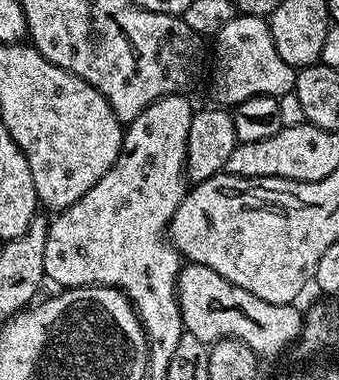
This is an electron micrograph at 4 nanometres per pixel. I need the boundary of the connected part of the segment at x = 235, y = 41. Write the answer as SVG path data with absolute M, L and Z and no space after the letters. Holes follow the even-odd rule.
M237 16L222 27L214 38L216 44L217 102L234 107L251 97L285 97L296 87L297 70L274 47L267 20L262 17ZM225 101L225 102L222 102Z

